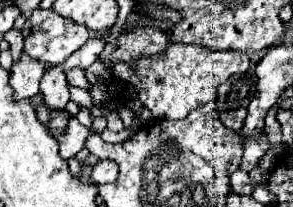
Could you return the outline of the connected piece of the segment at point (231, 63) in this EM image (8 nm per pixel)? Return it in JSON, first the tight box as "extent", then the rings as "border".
{"extent":[115,44,249,120],"border":[[[169,44],[165,54],[139,58],[133,66],[137,66],[135,72],[125,62],[117,62],[115,74],[135,86],[139,102],[143,106],[147,106],[153,112],[155,118],[181,120],[193,108],[215,100],[219,84],[223,84],[229,76],[247,72],[249,70],[249,58],[241,52],[209,50],[209,48],[203,48],[203,46]]]}

